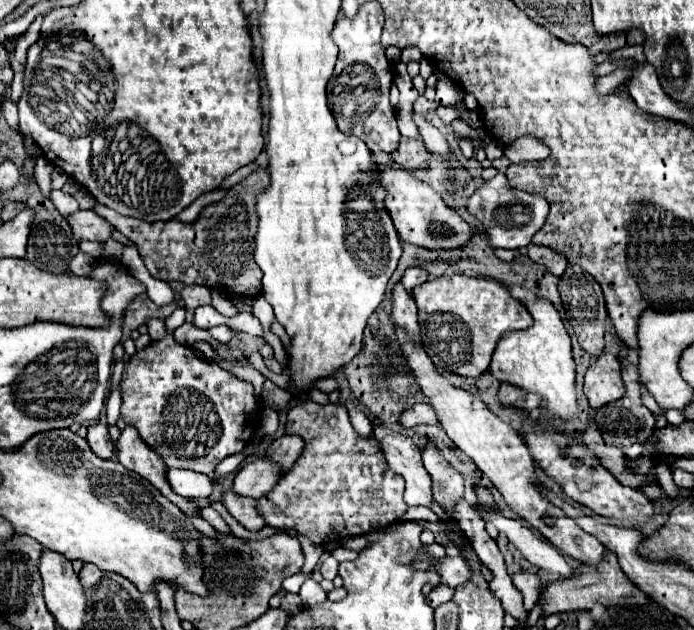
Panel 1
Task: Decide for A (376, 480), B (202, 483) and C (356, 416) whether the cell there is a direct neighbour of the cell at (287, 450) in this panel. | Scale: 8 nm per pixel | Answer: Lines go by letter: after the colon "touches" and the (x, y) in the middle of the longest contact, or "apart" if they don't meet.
A: touches (300, 452)
B: apart
C: apart

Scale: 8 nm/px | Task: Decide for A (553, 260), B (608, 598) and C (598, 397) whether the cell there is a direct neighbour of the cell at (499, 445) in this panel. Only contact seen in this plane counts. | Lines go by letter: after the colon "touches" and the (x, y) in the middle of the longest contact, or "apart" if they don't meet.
A: apart
B: touches (595, 565)
C: apart

